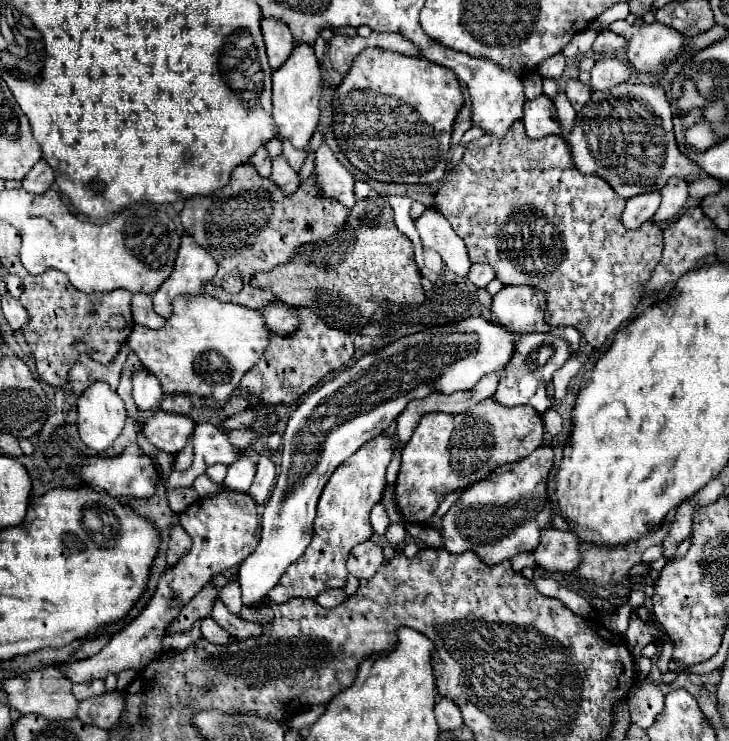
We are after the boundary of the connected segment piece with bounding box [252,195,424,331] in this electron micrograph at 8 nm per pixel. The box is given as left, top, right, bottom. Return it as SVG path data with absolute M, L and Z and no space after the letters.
M380 195L358 201L342 231L320 245L302 247L290 263L270 273L258 273L252 285L270 289L290 307L310 307L328 325L344 331L366 327L374 317L386 315L388 307L406 309L424 303L412 243L396 231L392 207Z

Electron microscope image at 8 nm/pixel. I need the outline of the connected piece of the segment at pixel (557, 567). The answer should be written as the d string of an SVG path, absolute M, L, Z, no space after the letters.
M544 529L540 545L534 551L536 563L552 573L572 573L580 567L580 539L574 533Z

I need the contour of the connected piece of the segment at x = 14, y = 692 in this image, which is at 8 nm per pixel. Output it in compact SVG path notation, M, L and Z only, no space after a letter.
M44 667L36 671L28 671L22 675L12 675L2 681L2 691L6 693L8 705L16 709L20 715L44 715L46 719L74 719L78 701L70 693L72 683L62 675L62 671L54 667Z

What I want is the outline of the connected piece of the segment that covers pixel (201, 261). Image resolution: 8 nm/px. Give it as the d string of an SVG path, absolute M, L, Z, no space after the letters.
M184 233L172 275L152 295L156 313L168 319L172 315L172 301L178 295L200 295L202 287L212 281L214 275L216 261L202 247L198 247L190 235Z

